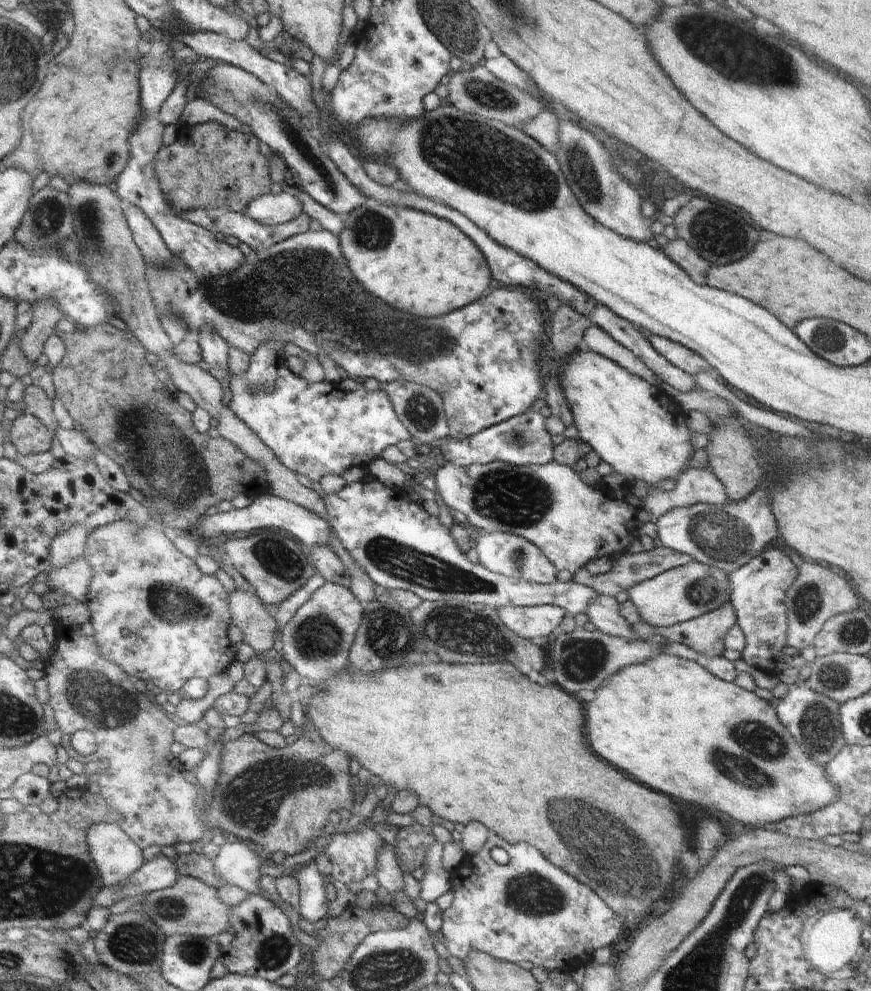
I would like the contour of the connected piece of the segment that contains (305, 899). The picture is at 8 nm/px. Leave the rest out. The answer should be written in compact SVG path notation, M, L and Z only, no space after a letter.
M314 862L299 866L294 872L299 886L297 911L304 920L322 923L327 918L329 900L324 885L327 881L316 868Z

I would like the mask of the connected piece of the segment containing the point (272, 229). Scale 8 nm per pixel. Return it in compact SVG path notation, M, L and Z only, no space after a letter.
M195 208L194 210L188 210L188 212L182 212L179 217L206 229L208 232L220 232L226 237L232 235L244 244L248 244L251 250L268 248L268 246L278 244L278 242L282 242L282 240L286 240L291 236L302 234L310 229L310 222L312 222L310 216L302 211L296 218L280 224L280 226L266 226L266 224L260 224L260 221L256 222L256 220L244 216L244 213L232 212L232 210L226 210L226 208Z

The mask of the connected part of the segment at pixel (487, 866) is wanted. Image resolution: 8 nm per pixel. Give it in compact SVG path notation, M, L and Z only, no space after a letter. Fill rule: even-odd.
M491 832L484 846L468 860L464 860L462 871L456 878L452 878L451 890L454 900L448 909L441 911L438 938L441 952L462 962L472 950L480 950L498 960L514 964L529 960L533 966L543 967L548 972L569 971L589 964L595 950L604 946L612 947L619 932L622 932L623 917L619 917L601 897L586 888L586 884L582 884L562 868L550 864L531 844L510 844ZM494 848L506 850L509 856L506 864L498 864L492 859L490 852Z

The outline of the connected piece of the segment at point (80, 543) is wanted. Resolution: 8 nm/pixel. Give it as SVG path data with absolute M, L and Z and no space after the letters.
M76 524L68 532L53 538L49 548L51 568L68 566L79 558L86 548L86 541L91 531L84 524Z

